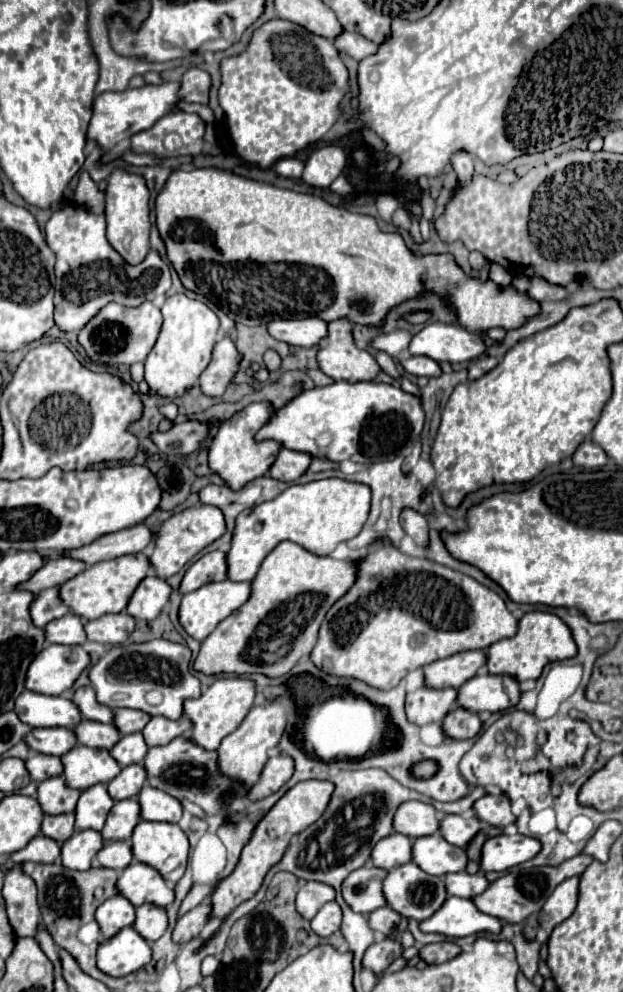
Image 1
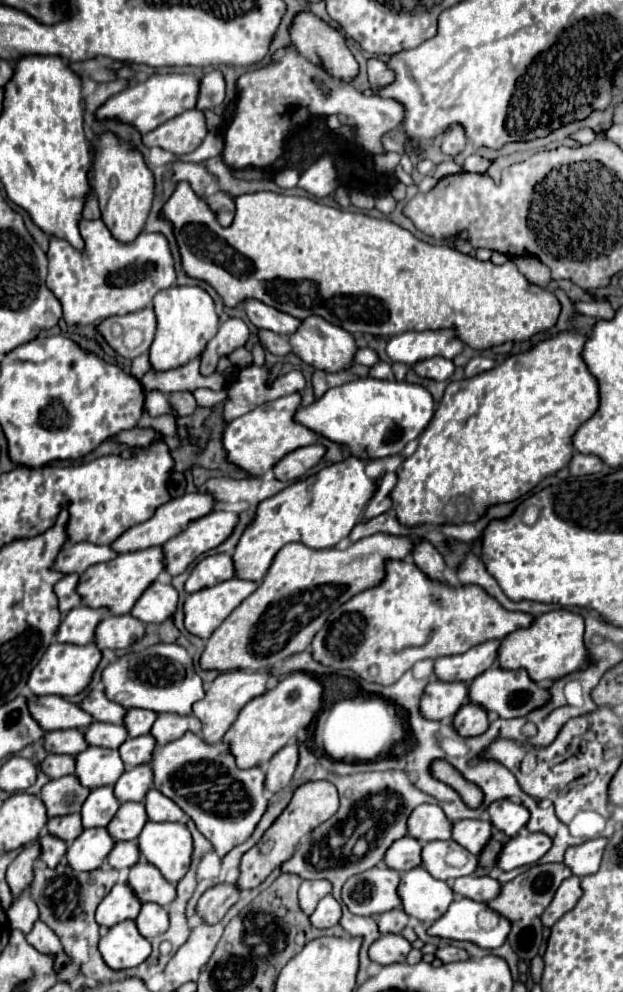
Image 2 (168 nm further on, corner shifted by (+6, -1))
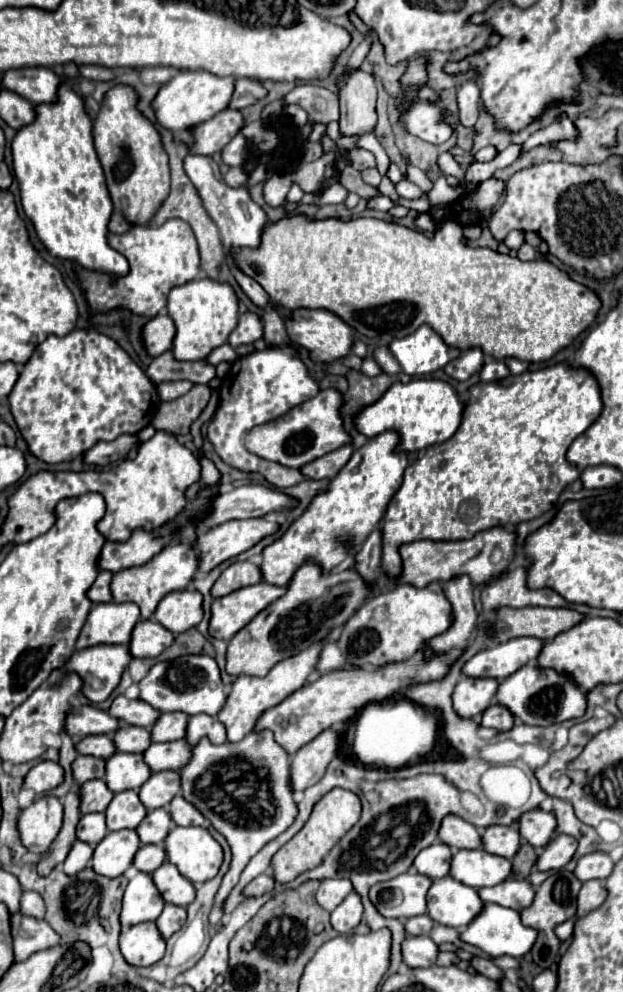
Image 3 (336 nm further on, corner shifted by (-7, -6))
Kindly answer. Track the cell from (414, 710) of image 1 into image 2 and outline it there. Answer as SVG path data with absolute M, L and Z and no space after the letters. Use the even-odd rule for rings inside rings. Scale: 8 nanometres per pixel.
M430 680L422 692L420 712L428 720L452 718L458 708L464 704L468 688L464 682L440 682Z

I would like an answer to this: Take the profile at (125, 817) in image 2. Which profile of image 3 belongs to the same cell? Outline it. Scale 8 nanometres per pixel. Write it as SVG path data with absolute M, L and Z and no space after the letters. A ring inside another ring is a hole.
M153 809L137 827L141 843L163 843L167 833L173 829L173 819L167 809Z

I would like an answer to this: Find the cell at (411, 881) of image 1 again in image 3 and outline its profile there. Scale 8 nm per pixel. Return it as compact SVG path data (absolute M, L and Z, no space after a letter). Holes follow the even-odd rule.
M449 875L443 877L443 879L433 881L433 885L431 885L429 893L427 893L427 905L429 905L427 915L429 915L433 921L441 923L441 925L447 925L447 927L457 929L457 931L459 931L459 939L460 934L467 929L467 925L469 925L469 923L481 913L481 909L483 909L483 901L481 901L479 893L477 893L473 887L459 883L459 881L455 881L453 877L449 877Z

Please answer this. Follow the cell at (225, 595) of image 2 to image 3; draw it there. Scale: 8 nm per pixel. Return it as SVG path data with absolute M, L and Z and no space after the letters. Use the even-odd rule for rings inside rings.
M257 583L251 587L237 589L235 593L229 593L225 597L213 599L211 605L211 623L209 633L215 639L229 641L237 631L241 631L259 611L263 611L267 605L271 605L275 599L279 599L287 589L269 585L269 583Z

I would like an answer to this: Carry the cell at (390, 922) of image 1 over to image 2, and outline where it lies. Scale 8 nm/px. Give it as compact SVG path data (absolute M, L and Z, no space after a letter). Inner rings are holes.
M394 908L394 910L388 910L388 912L382 912L378 916L378 930L380 934L400 934L404 930L404 926L408 924L410 916L402 910L402 908Z

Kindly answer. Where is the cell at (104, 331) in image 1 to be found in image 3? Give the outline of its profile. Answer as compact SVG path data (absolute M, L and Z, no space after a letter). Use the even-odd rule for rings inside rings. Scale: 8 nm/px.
M159 313L143 329L143 341L151 357L169 351L173 347L173 339L175 339L175 323L167 313Z

